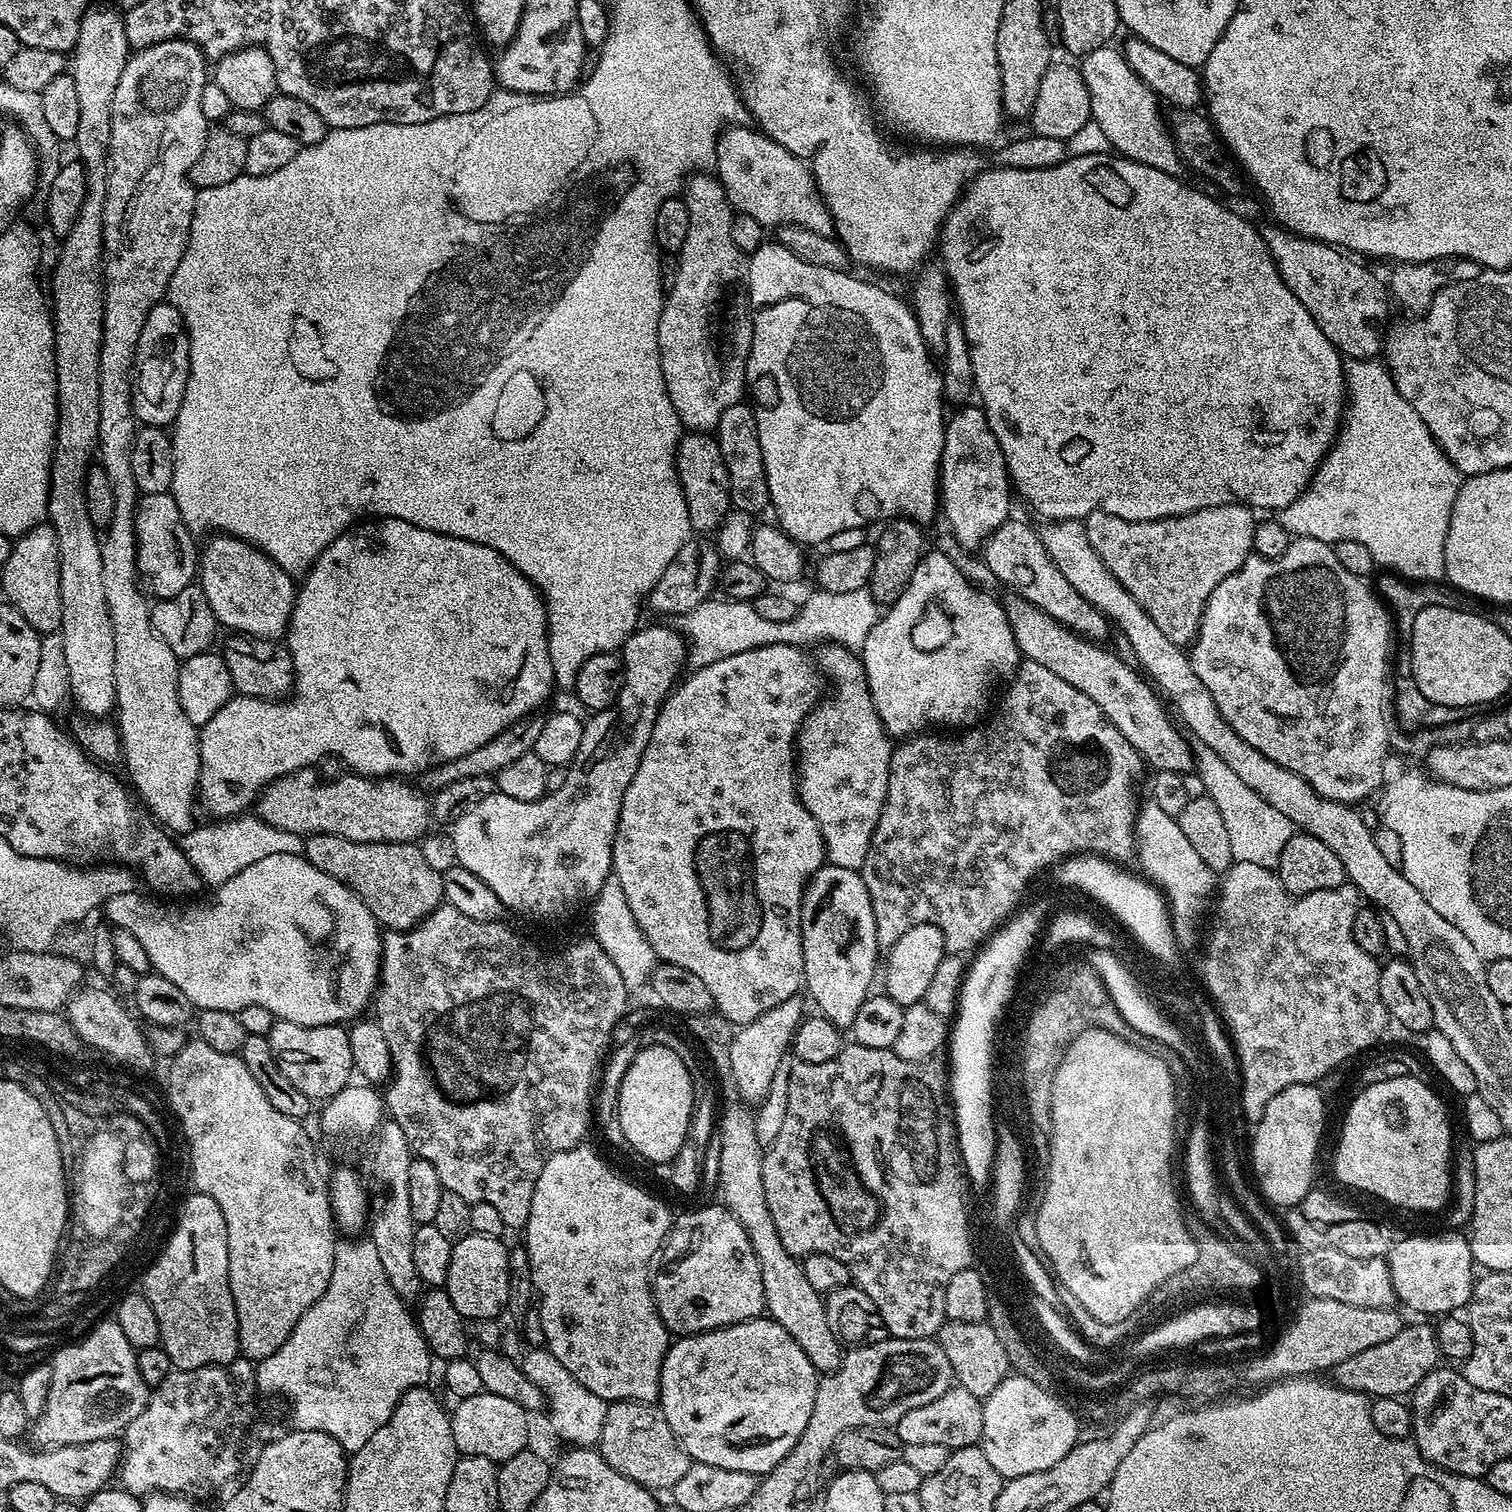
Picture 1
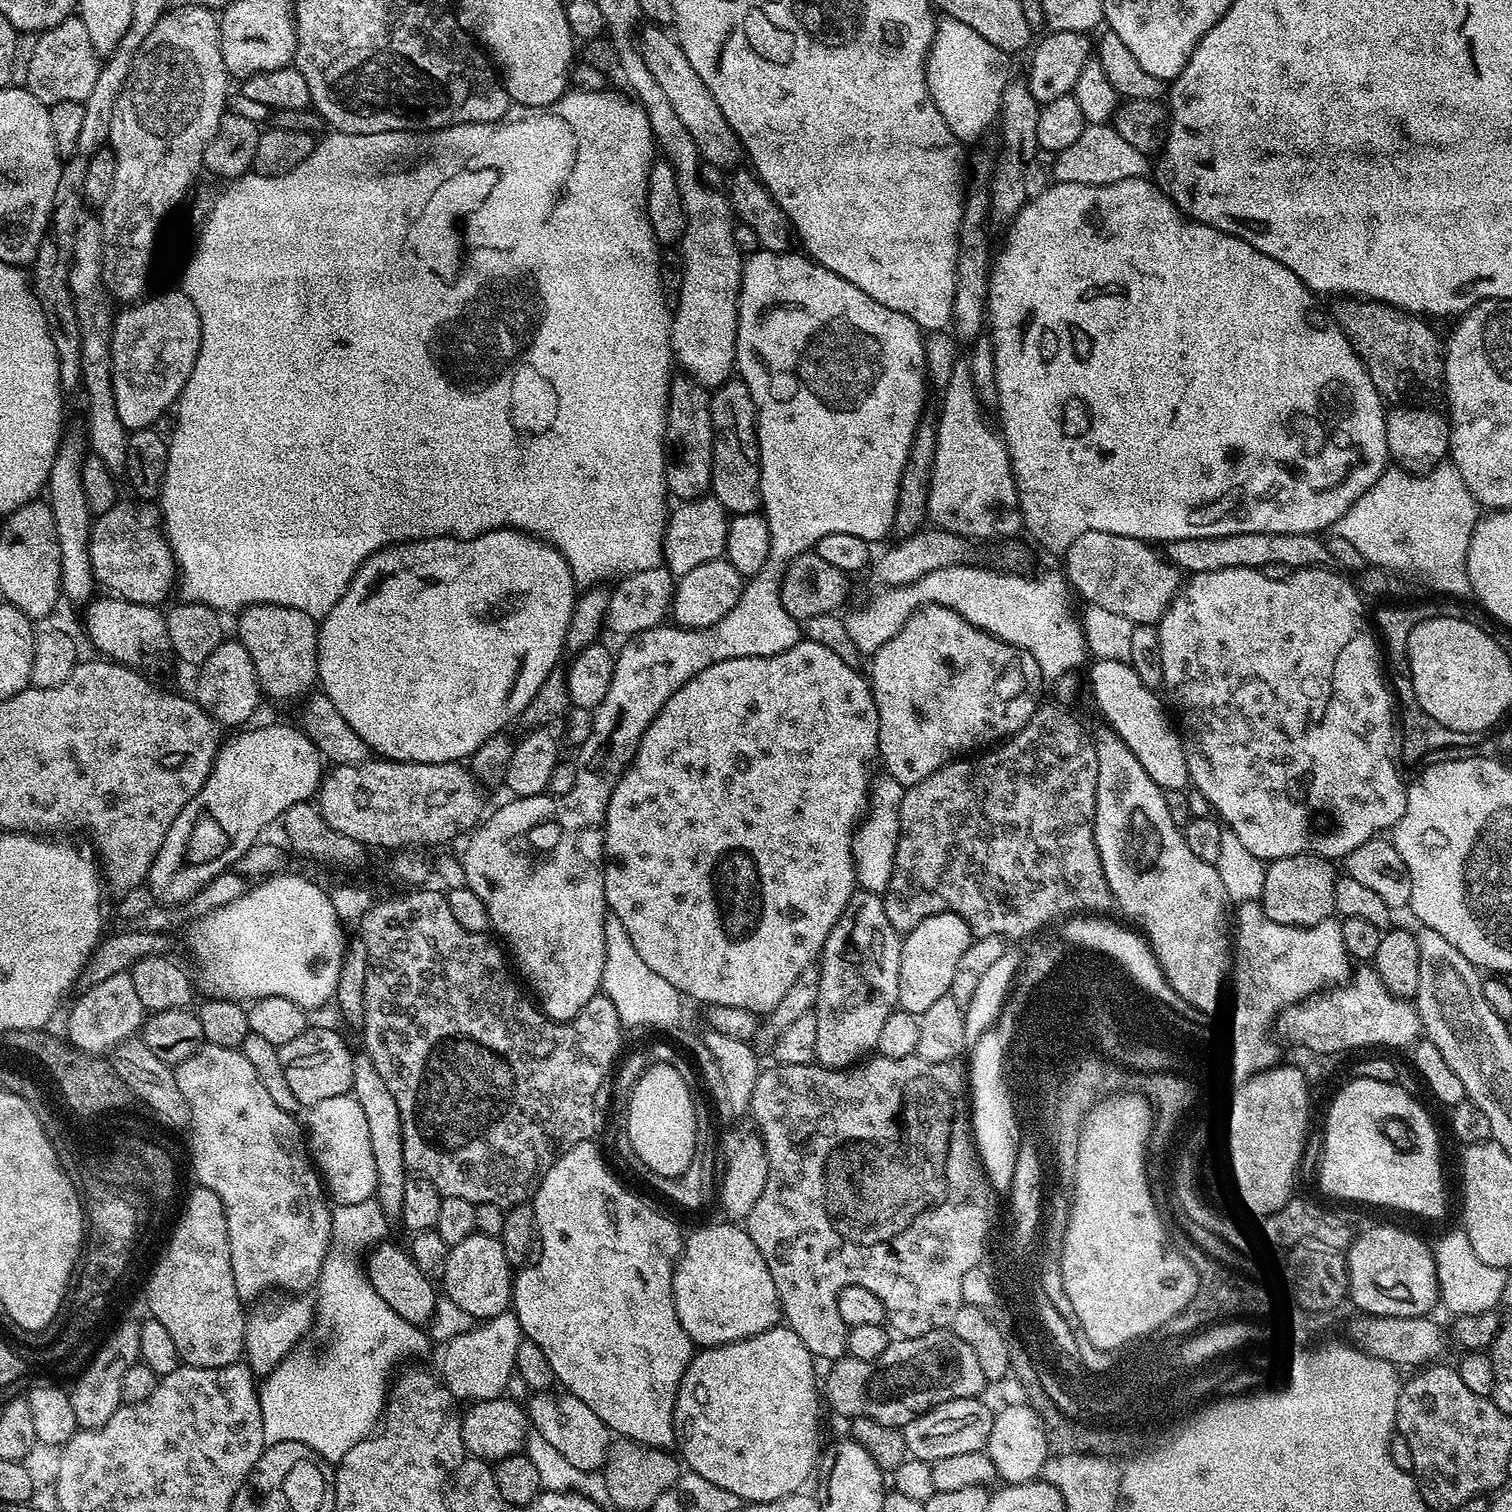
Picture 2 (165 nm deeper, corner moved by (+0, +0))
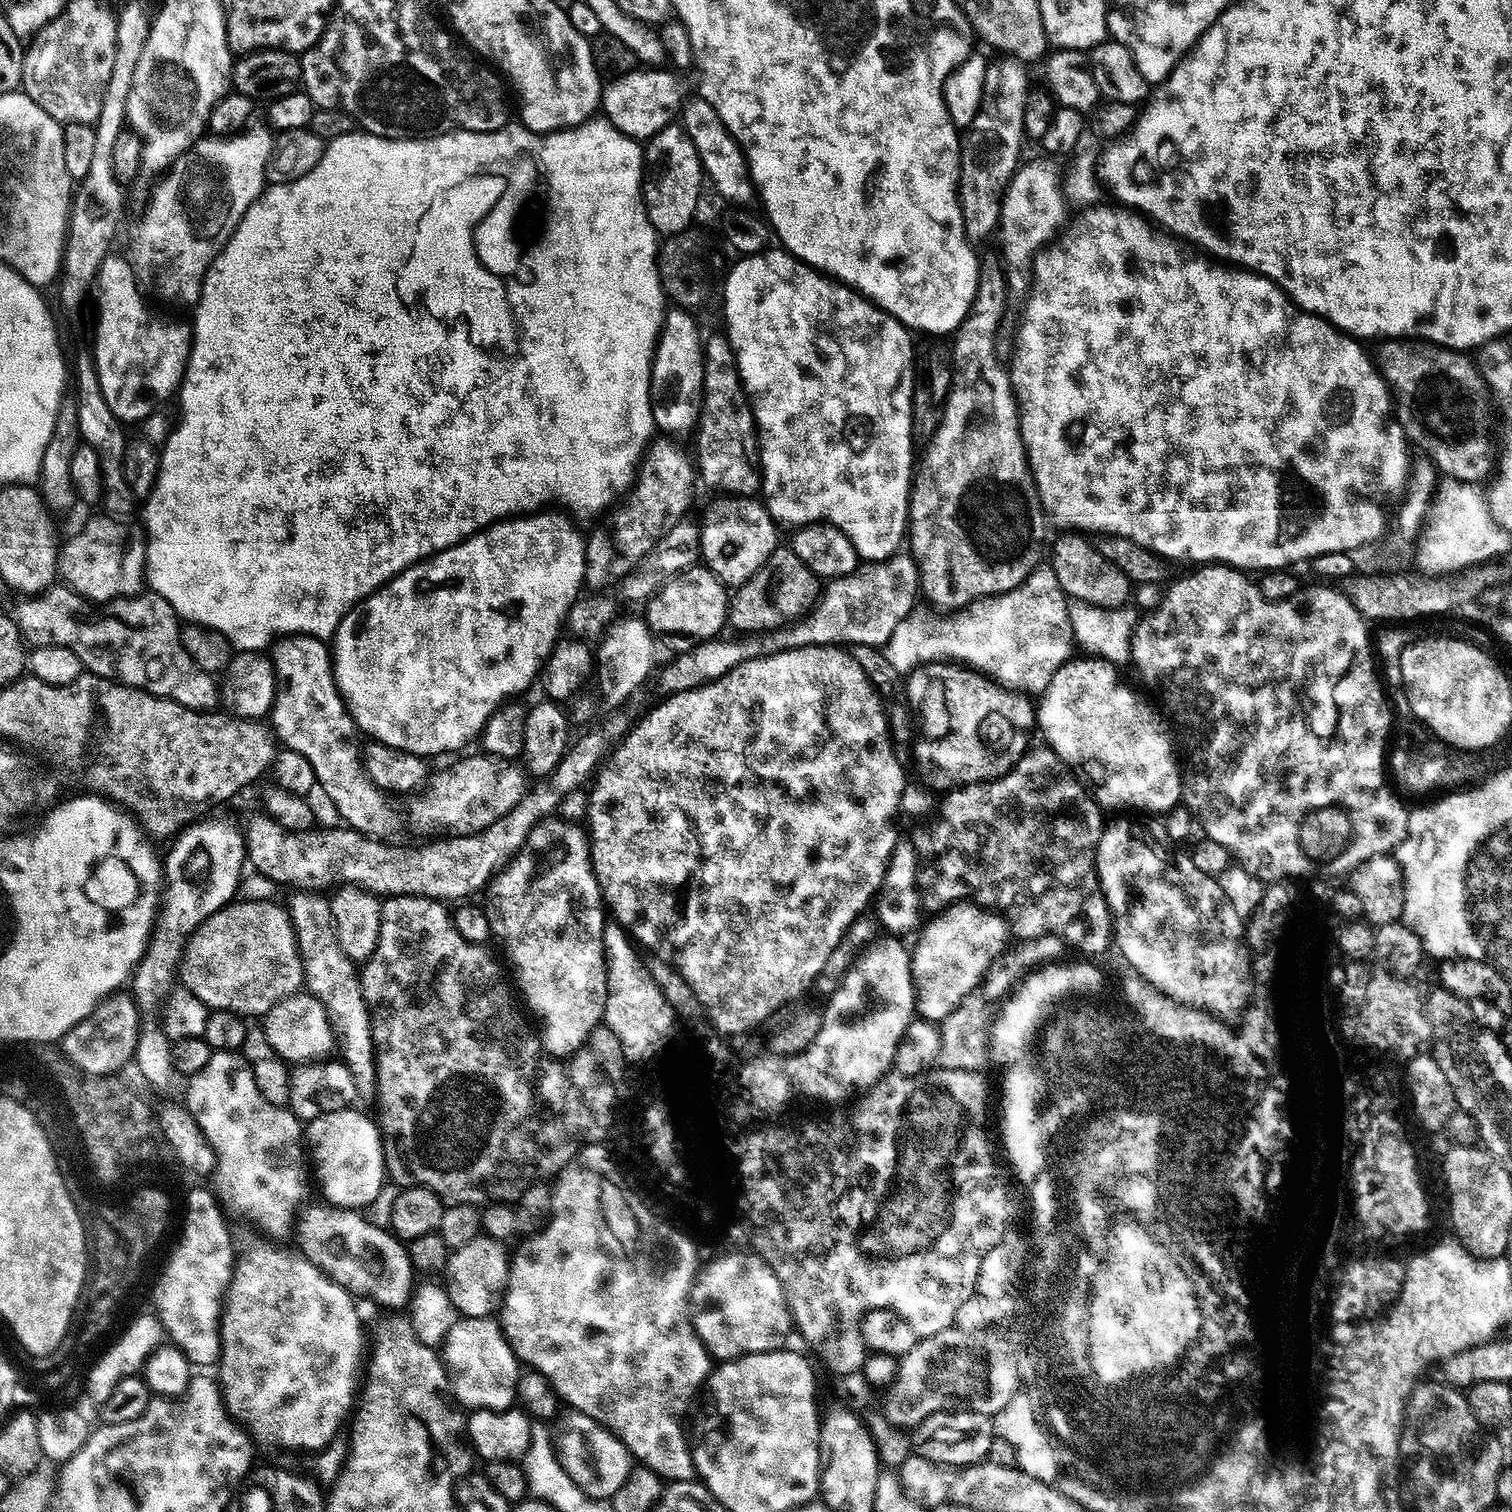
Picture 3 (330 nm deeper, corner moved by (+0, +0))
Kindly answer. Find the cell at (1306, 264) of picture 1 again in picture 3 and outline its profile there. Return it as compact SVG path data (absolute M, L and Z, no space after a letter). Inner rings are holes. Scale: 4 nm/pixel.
M1385 340L1379 348L1380 353L1375 353L1374 360L1381 376L1388 383L1396 420L1402 426L1409 445L1416 447L1417 444L1424 451L1421 453L1436 465L1437 473L1447 479L1474 485L1479 485L1480 480L1487 481L1498 464L1497 413L1494 411L1492 391L1484 381L1479 363L1473 357L1471 360L1467 351L1443 348L1440 344L1430 344L1426 340Z

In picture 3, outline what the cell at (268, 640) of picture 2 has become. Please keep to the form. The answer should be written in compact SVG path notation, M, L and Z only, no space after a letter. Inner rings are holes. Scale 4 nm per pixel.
M284 636L271 645L270 659L276 671L276 700L272 703L270 727L279 743L289 752L302 754L306 762L310 762L310 770L314 770L316 784L324 791L324 796L336 807L347 827L363 836L381 842L391 841L392 824L400 820L398 813L392 809L389 793L382 791L368 776L364 768L362 755L362 733L356 727L356 718L349 714L340 697L336 685L336 675L332 673L332 653L329 645L313 636Z

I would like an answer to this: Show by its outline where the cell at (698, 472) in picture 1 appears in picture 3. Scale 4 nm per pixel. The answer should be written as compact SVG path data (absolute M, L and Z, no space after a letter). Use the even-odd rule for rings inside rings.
M671 307L664 317L651 370L651 414L656 428L666 434L688 433L699 423L700 404L704 391L704 336L691 311Z

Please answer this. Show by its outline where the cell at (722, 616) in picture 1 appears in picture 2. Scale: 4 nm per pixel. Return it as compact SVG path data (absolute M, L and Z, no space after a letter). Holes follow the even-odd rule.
M969 562L951 564L938 570L930 570L922 578L918 578L909 584L899 586L888 586L873 598L869 604L861 606L857 612L852 612L846 616L844 625L854 638L854 646L862 654L871 654L877 652L902 626L907 622L914 613L925 604L941 604L966 618L976 628L1007 644L1013 644L1016 648L1025 648L1026 651L1038 662L1042 670L1045 681L1055 682L1060 677L1067 675L1072 668L1082 663L1086 657L1086 645L1084 643L1084 631L1080 629L1080 621L1076 614L1072 614L1072 608L1068 605L1068 594L1070 596L1070 586L1066 581L1063 571L1044 572L1041 576L1032 576L1033 574L1021 574L1019 572L1009 572L999 570L1000 572L991 572L988 568L975 568Z

